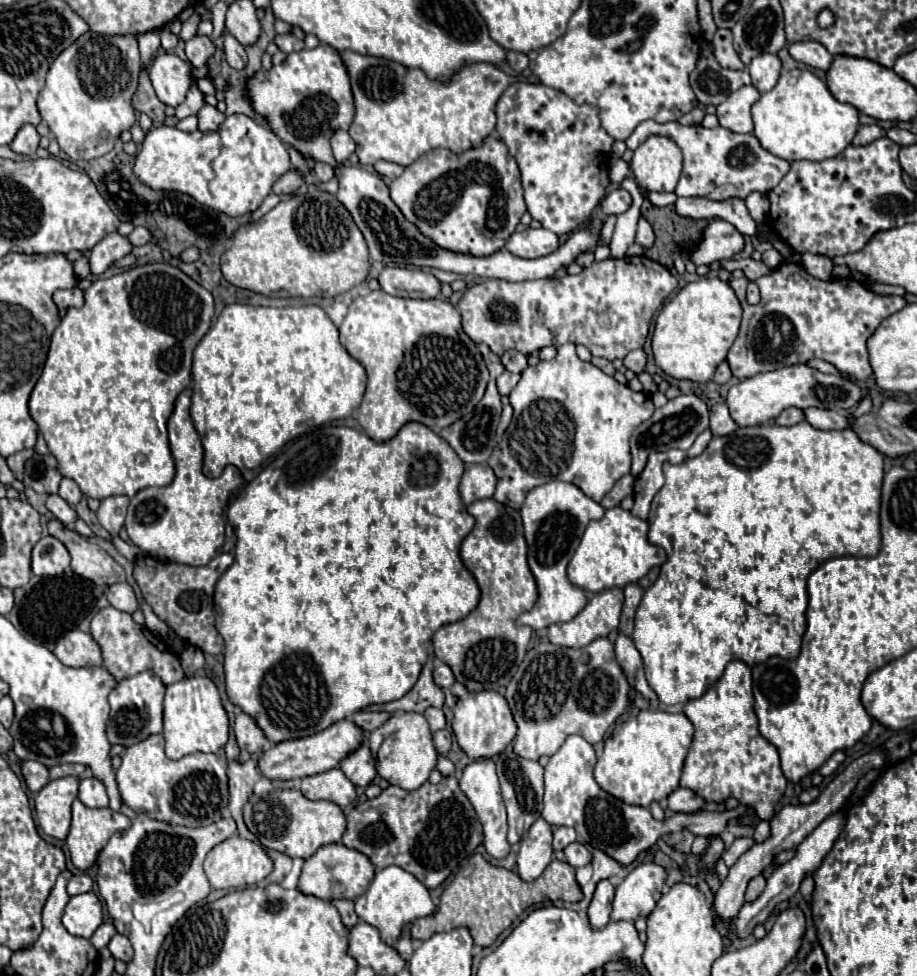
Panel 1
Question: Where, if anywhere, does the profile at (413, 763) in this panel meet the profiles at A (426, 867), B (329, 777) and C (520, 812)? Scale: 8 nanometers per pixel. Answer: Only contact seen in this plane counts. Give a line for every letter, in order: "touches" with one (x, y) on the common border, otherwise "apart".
A: touches (407, 789)
B: apart
C: apart

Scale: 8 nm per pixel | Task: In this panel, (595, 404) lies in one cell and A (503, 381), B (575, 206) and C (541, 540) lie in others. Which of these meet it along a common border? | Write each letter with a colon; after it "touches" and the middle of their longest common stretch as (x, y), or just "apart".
A: touches (515, 385)
B: apart
C: touches (560, 481)

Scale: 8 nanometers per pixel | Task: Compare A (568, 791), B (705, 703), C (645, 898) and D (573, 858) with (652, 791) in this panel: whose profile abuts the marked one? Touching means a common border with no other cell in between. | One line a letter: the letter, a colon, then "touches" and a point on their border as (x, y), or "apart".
A: touches (613, 795)
B: touches (689, 745)
C: apart
D: apart

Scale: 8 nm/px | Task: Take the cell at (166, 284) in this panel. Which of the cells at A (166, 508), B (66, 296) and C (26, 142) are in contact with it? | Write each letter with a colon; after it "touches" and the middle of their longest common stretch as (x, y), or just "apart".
A: touches (169, 448)
B: touches (80, 306)
C: apart

